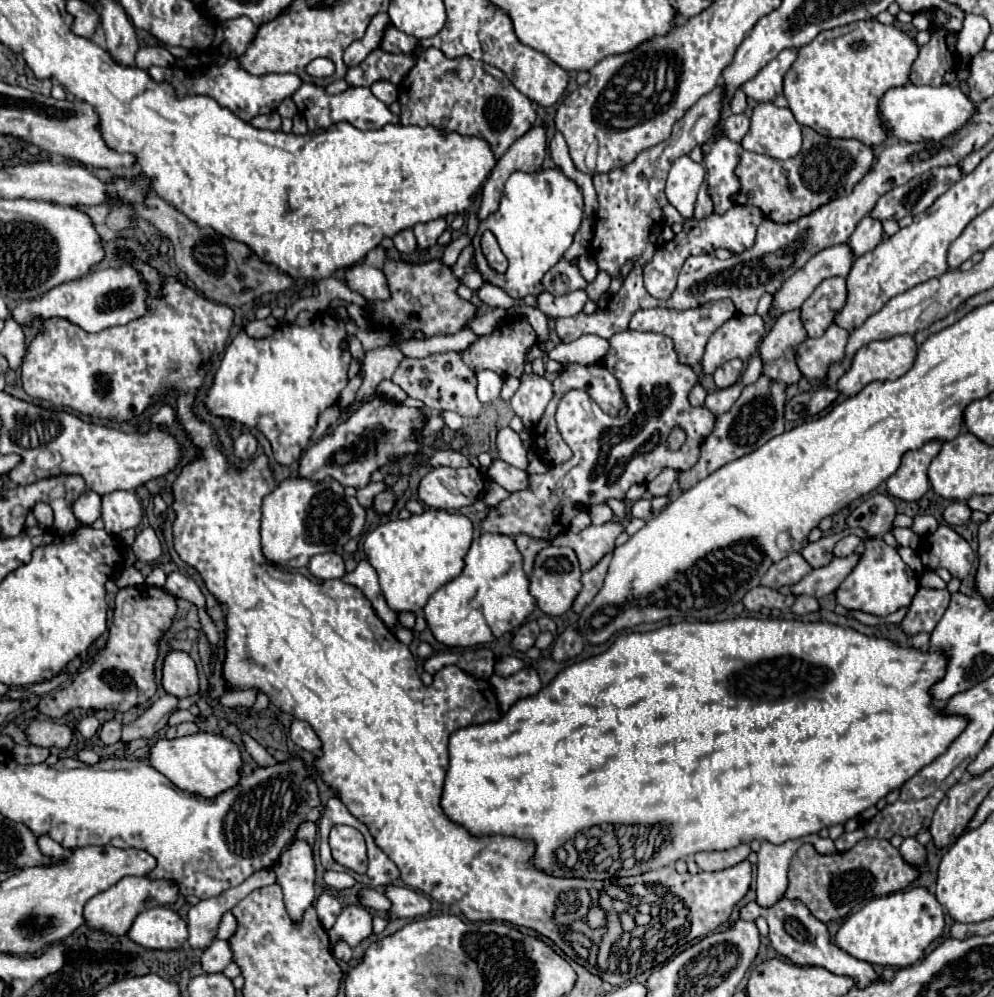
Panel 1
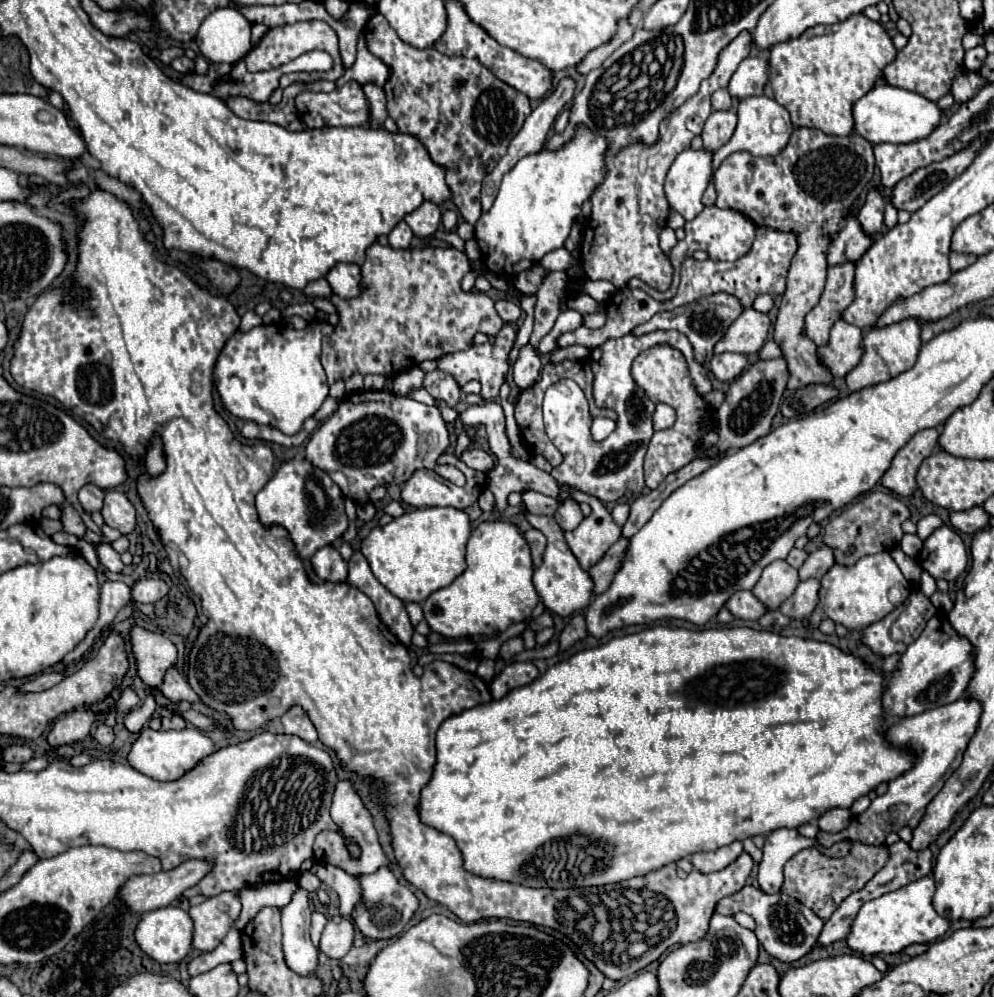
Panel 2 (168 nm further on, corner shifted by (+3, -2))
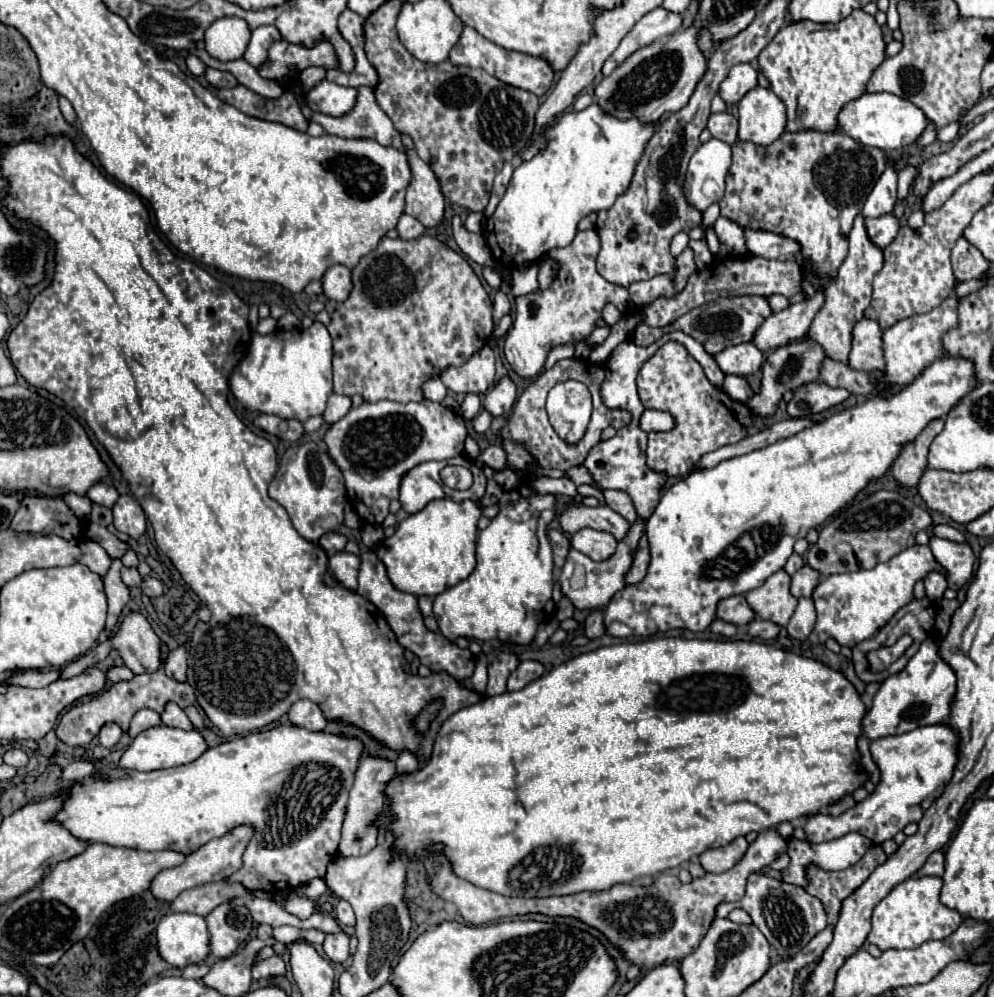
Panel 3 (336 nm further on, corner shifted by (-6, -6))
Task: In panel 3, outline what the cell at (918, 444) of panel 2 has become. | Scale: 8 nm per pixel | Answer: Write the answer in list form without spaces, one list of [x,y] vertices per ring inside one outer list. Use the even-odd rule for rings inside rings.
[[[932,421],[910,445],[906,445],[900,457],[892,465],[892,475],[902,487],[916,487],[924,469],[928,467],[928,449],[934,437],[944,429],[944,421]]]

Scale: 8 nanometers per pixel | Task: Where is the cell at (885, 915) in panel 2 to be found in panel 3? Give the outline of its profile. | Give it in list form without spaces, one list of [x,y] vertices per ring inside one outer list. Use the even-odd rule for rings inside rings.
[[[920,877],[906,879],[898,883],[876,907],[872,915],[872,931],[868,943],[876,945],[880,951],[886,949],[916,949],[930,939],[946,939],[960,927],[962,915],[940,903],[940,877]]]

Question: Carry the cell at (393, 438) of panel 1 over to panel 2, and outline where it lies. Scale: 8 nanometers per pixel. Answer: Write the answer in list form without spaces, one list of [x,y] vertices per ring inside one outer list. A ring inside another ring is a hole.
[[[363,391],[345,397],[335,413],[321,423],[307,443],[307,459],[331,473],[341,471],[349,481],[353,501],[369,503],[369,493],[379,485],[403,485],[421,467],[433,469],[437,457],[451,445],[439,407],[423,405],[391,391]]]

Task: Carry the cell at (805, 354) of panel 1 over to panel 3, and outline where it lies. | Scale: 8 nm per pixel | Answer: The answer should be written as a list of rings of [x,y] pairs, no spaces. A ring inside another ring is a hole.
[[[862,319],[852,329],[852,349],[848,355],[848,365],[858,371],[882,371],[884,355],[882,355],[882,331],[878,323]]]

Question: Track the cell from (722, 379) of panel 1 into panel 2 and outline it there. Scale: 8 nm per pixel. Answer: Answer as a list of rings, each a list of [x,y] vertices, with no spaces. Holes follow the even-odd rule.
[[[721,353],[713,355],[711,359],[711,371],[721,381],[733,381],[737,379],[747,365],[747,357],[743,353]]]

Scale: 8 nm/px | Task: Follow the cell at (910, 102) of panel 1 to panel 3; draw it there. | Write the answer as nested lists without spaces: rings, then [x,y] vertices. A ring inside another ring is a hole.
[[[864,93],[860,99],[854,99],[846,107],[842,107],[838,115],[838,125],[846,135],[850,135],[854,141],[862,145],[878,147],[884,153],[912,147],[924,133],[928,123],[930,121],[926,119],[920,107],[914,107],[914,103],[910,103],[908,99],[890,93]]]

